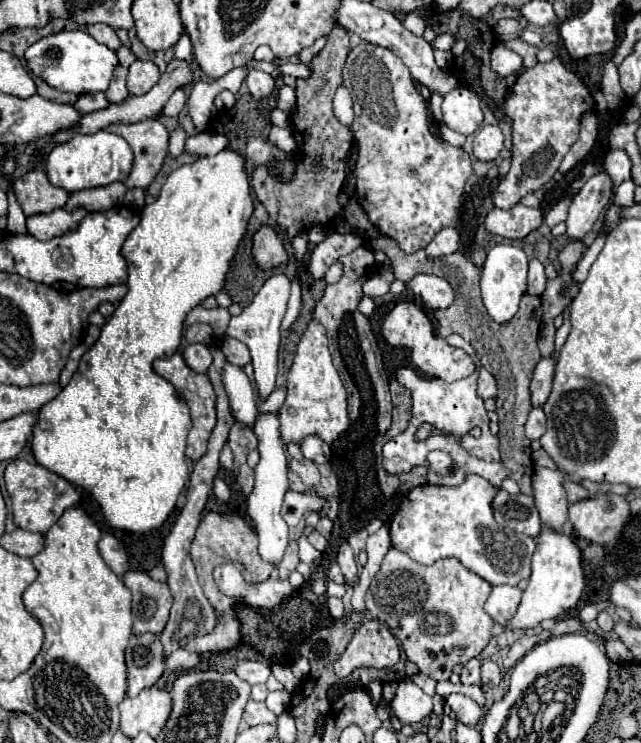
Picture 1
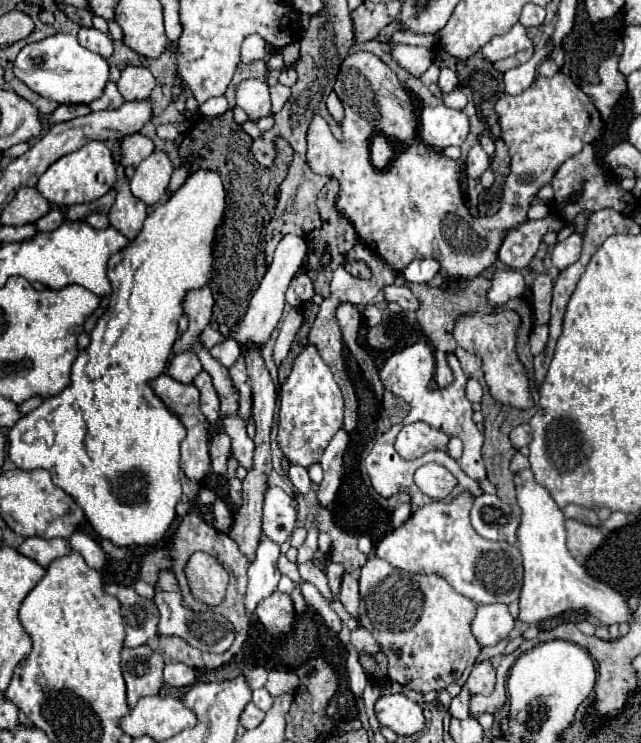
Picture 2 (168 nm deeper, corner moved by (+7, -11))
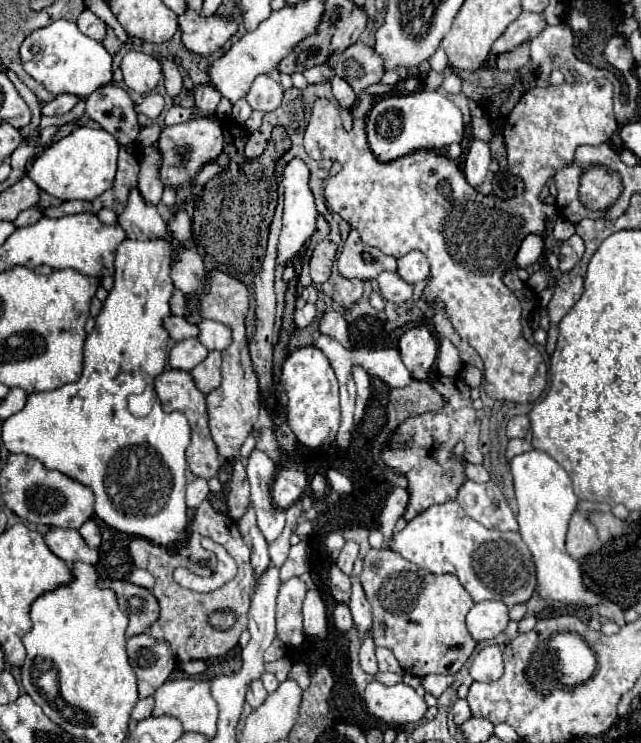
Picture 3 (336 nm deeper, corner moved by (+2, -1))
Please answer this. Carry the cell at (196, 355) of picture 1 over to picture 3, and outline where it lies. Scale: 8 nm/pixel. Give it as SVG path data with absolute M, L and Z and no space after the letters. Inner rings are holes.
M184 339L170 351L170 367L180 371L192 371L208 355L208 349L198 339Z

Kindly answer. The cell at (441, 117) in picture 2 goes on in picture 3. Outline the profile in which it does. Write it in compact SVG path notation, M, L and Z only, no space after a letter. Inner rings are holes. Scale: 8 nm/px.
M420 91L378 101L366 119L366 135L376 159L388 163L418 149L444 149L450 143L460 143L464 119L454 101L442 91Z

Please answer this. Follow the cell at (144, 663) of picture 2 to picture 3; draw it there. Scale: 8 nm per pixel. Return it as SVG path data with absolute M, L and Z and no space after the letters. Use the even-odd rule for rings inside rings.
M148 633L128 639L126 651L130 665L136 671L140 699L150 697L174 671L176 657L166 641L158 641Z

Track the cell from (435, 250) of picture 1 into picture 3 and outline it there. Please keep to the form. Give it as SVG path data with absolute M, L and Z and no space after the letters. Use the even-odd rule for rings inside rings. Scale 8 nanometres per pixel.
M410 251L408 255L398 259L398 273L406 283L414 285L422 279L428 279L430 263L422 251Z

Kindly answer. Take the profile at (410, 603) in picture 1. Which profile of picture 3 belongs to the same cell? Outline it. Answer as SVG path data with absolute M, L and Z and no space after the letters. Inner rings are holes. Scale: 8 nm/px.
M370 549L360 575L374 615L374 643L394 651L400 667L416 677L430 673L456 675L472 655L476 641L466 629L466 613L474 607L470 593L454 575L434 575L418 569L390 549Z

